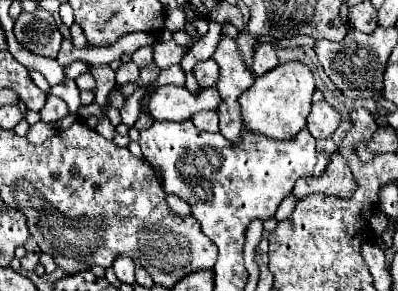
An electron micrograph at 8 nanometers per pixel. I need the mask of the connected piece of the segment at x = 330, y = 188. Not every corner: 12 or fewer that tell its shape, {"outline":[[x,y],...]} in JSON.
{"outline":[[340,154],[326,172],[302,178],[292,192],[350,198],[356,182]]}

